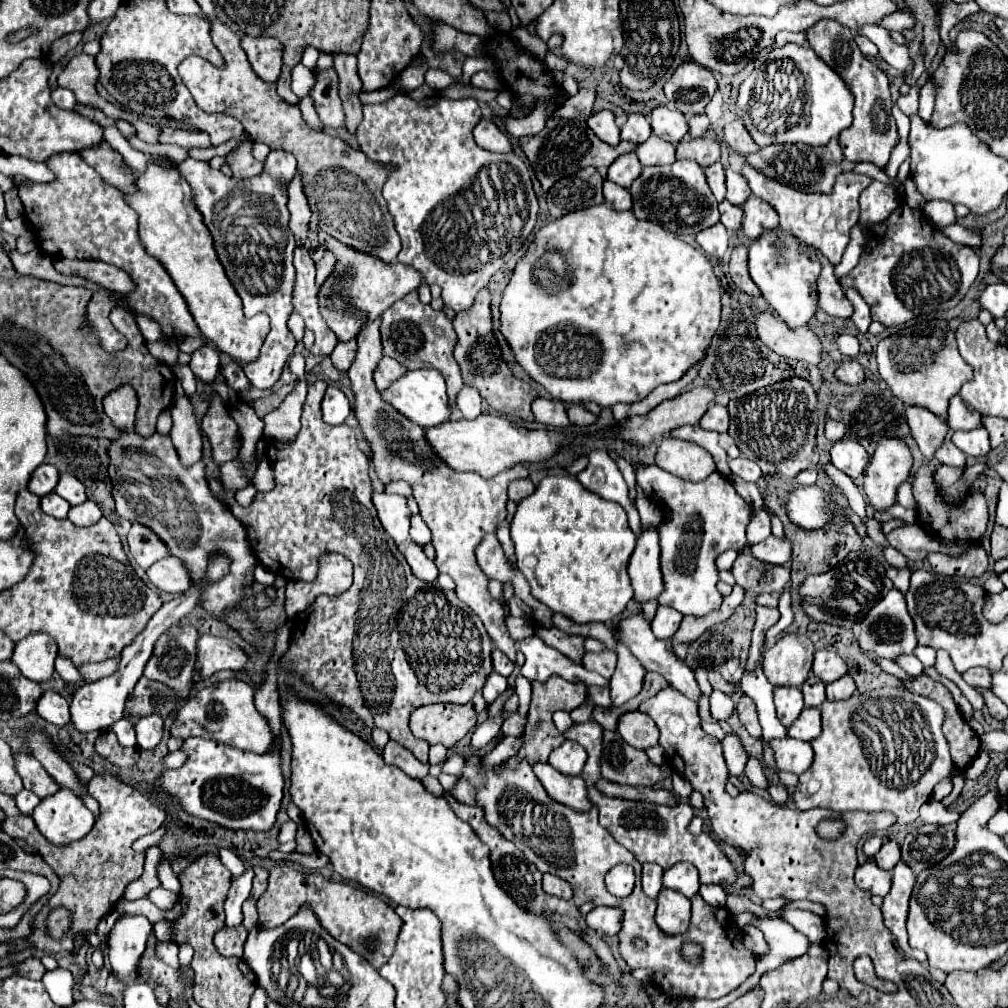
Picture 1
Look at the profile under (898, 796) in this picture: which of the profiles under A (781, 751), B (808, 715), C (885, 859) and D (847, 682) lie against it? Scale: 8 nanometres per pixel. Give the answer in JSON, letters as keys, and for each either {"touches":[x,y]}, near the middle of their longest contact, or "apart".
{"A":{"touches":[813,758]},"B":{"touches":[820,726]},"C":"apart","D":{"touches":[843,699]}}

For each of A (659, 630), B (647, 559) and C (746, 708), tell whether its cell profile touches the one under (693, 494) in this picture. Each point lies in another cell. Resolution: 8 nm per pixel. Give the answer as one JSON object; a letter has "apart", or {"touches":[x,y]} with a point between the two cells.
{"A":{"touches":[672,608]},"B":{"touches":[659,562]},"C":"apart"}

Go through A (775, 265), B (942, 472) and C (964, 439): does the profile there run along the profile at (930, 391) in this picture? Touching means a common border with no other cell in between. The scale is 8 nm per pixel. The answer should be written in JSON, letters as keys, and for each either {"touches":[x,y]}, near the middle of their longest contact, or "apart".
{"A":"apart","B":"apart","C":"apart"}

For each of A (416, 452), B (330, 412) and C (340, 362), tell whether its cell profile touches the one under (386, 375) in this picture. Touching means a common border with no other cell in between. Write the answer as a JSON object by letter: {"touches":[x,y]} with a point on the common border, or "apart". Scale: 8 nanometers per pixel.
{"A":{"touches":[373,377]},"B":"apart","C":"apart"}

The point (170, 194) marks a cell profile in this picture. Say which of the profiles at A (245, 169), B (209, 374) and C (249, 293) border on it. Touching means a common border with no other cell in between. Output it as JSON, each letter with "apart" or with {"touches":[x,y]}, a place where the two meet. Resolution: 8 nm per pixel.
{"A":"apart","B":{"touches":[214,347]},"C":{"touches":[217,257]}}

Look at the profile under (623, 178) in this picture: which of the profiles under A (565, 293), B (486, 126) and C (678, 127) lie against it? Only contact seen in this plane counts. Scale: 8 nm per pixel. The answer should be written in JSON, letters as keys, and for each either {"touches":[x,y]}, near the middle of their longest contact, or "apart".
{"A":"apart","B":"apart","C":"apart"}

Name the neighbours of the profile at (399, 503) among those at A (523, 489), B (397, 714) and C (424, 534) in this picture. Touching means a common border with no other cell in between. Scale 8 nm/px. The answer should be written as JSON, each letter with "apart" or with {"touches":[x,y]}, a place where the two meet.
{"A":"apart","B":{"touches":[381,523]},"C":{"touches":[408,528]}}

